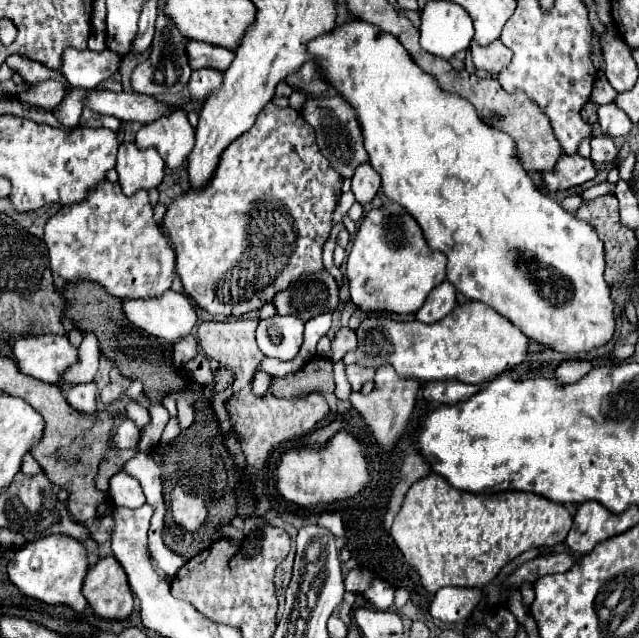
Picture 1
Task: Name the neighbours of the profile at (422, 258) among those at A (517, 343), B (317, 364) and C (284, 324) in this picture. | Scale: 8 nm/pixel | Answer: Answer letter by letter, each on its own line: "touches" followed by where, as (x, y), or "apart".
A: touches (378, 311)
B: apart
C: apart

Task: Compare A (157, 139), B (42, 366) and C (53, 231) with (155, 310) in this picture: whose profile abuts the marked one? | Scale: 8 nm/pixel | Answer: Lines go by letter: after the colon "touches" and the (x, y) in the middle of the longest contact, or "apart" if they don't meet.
A: apart
B: apart
C: touches (149, 297)

